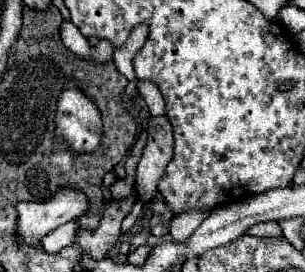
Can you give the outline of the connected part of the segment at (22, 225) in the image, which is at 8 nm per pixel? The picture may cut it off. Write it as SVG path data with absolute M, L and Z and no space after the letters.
M60 190L48 202L22 202L16 206L17 242L20 246L36 246L58 226L80 218L84 210L84 194L78 190Z

